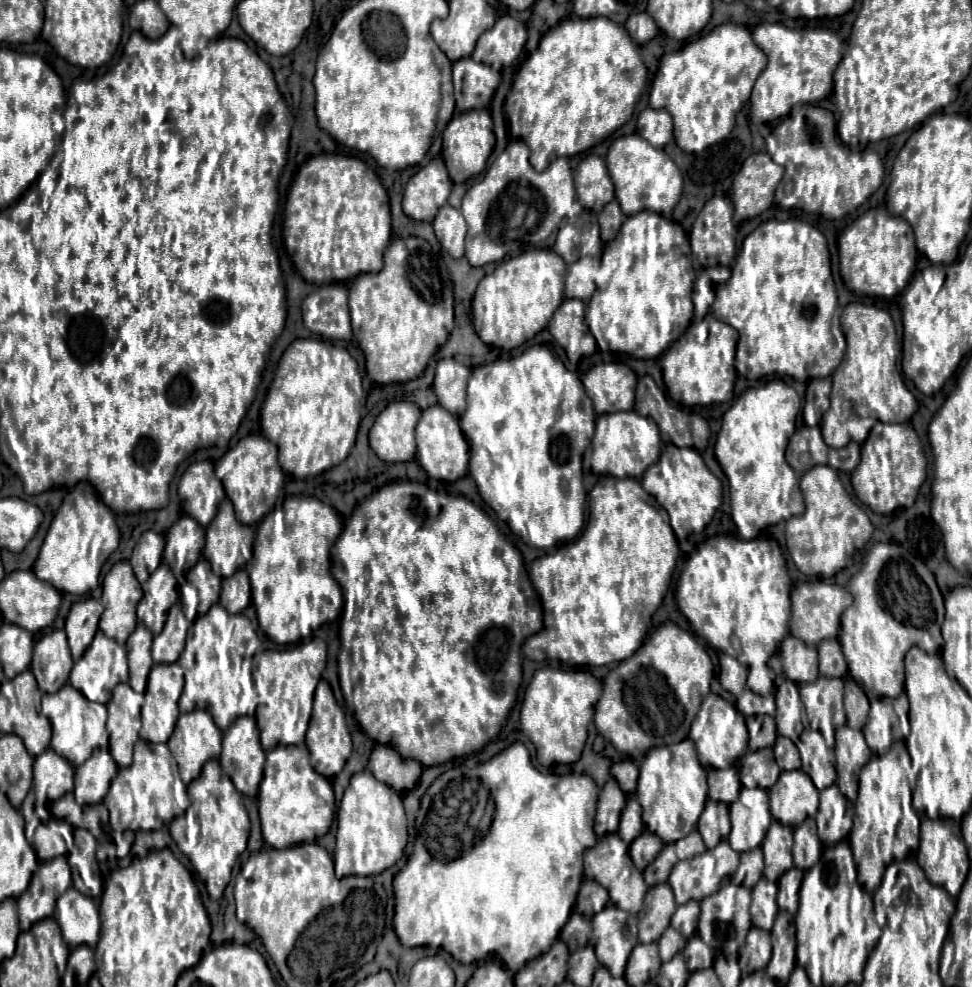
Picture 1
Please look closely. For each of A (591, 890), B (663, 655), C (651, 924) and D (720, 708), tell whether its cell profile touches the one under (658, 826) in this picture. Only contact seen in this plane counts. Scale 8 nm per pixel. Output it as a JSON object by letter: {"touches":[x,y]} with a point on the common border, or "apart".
{"A":"apart","B":{"touches":[661,745]},"C":"apart","D":{"touches":[696,753]}}

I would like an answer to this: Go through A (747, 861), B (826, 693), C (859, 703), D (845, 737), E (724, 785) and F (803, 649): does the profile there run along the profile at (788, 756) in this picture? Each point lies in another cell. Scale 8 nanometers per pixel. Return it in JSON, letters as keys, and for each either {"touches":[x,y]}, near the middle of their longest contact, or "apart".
{"A":"apart","B":"apart","C":"apart","D":"apart","E":"apart","F":"apart"}

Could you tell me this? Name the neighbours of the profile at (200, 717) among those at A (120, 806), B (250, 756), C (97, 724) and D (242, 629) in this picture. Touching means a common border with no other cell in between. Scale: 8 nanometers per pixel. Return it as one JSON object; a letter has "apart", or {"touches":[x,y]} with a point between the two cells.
{"A":{"touches":[176,763]},"B":{"touches":[221,744]},"C":"apart","D":"apart"}

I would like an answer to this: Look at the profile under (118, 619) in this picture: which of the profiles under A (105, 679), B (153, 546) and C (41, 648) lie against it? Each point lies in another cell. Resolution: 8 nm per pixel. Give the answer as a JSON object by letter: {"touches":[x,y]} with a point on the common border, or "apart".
{"A":{"touches":[111,637]},"B":{"touches":[134,573]},"C":"apart"}

